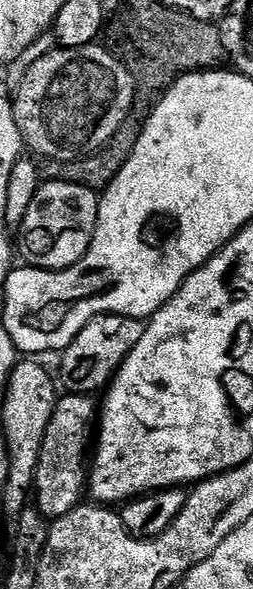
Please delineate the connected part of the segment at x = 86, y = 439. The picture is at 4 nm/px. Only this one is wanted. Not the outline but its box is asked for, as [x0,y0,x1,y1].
[32,394,99,522]

